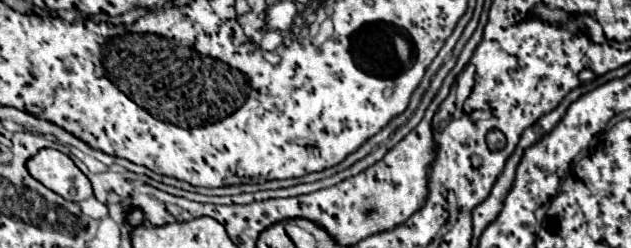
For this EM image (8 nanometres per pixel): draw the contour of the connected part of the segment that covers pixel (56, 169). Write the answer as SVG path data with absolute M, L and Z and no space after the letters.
M41 149L27 161L27 169L31 177L35 177L45 187L63 195L69 201L85 201L93 195L91 181L67 155L59 151Z

